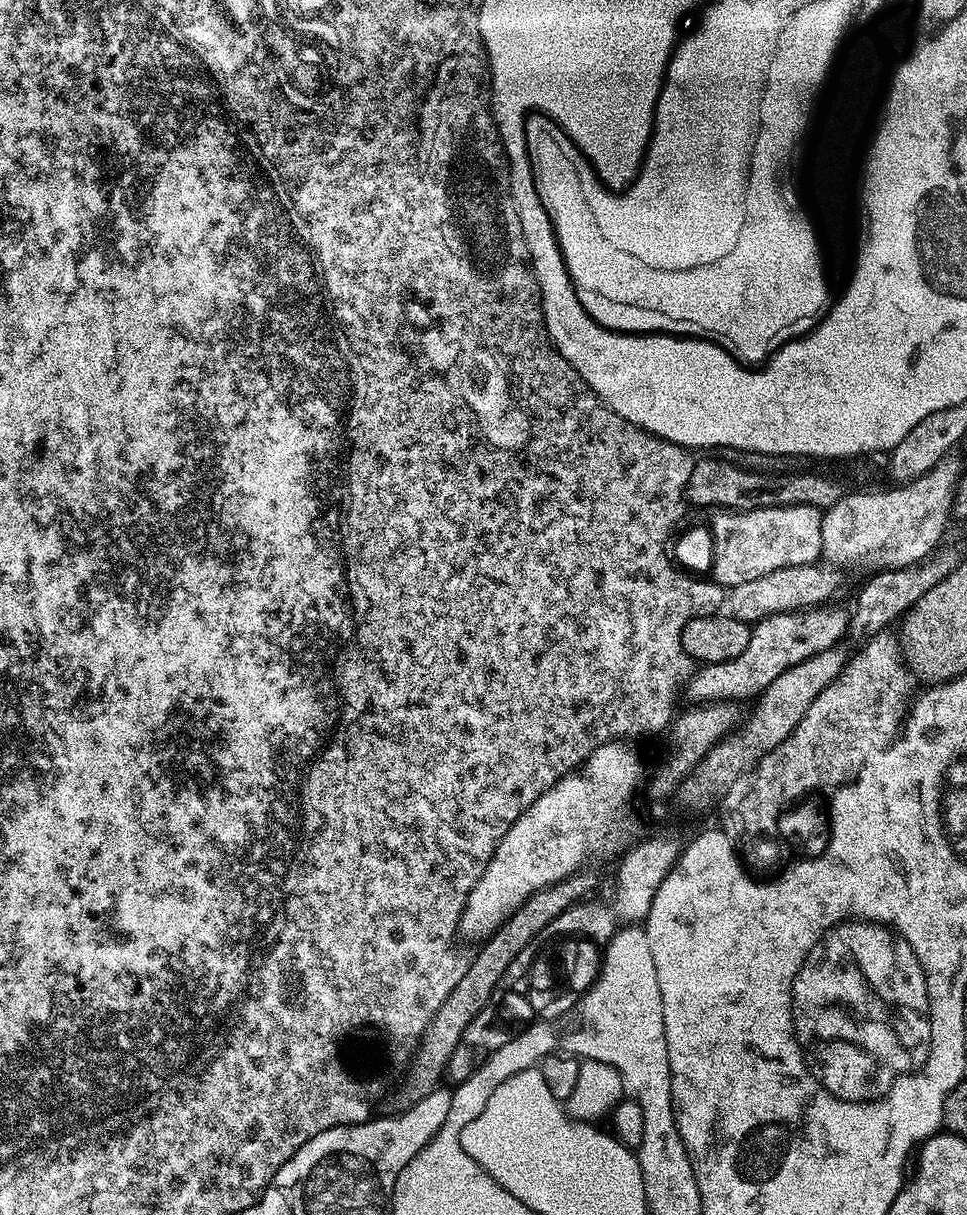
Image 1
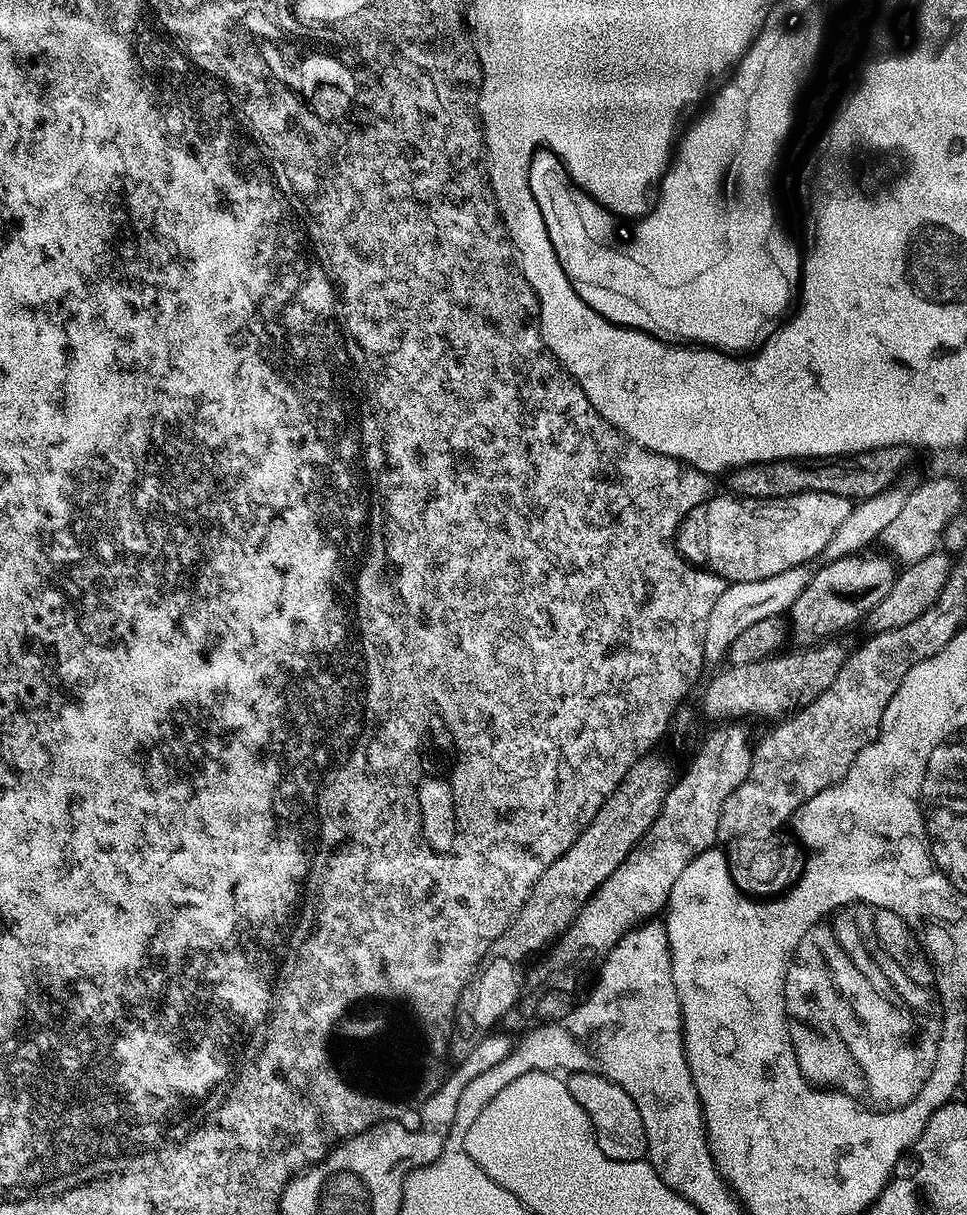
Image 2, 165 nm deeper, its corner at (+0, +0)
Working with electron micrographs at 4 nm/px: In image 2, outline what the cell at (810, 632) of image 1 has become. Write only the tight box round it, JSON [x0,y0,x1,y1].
[790,554,890,646]

